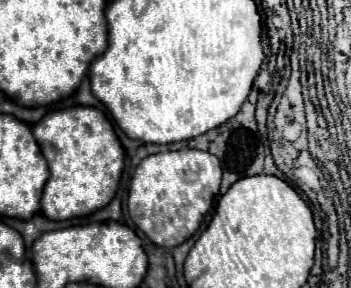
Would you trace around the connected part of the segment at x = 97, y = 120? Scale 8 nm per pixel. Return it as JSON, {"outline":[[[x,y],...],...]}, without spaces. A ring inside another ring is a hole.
{"outline":[[[75,107],[51,113],[33,127],[33,135],[43,147],[43,157],[51,173],[41,197],[41,211],[47,219],[65,221],[85,217],[103,209],[115,197],[125,151],[103,111],[95,107]]]}

